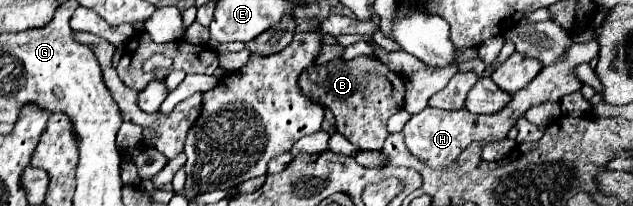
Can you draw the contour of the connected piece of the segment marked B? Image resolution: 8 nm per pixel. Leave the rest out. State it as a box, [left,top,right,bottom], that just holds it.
[300,56,404,150]

